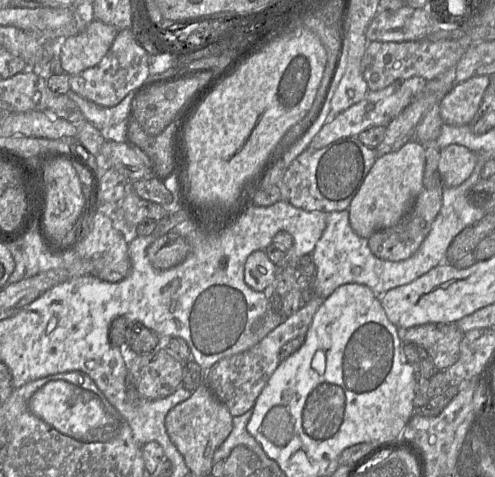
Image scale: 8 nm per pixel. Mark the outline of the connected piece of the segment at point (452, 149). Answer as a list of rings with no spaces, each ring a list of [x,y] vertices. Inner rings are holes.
[[[451,144],[440,150],[438,169],[445,187],[458,187],[472,174],[479,156],[464,146]]]

